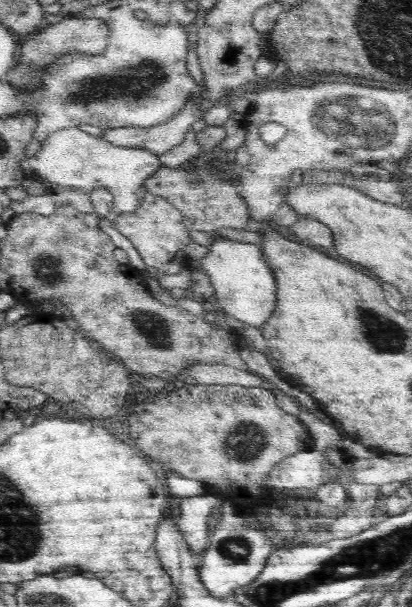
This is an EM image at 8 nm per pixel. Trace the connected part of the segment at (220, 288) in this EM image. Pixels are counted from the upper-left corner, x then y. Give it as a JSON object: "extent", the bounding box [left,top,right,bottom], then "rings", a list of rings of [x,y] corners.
{"extent":[201,238,277,329],"rings":[[[226,238],[214,240],[208,248],[211,251],[201,260],[201,268],[210,278],[217,304],[246,326],[260,329],[276,308],[277,294],[276,279],[262,249],[258,244],[240,243]]]}

